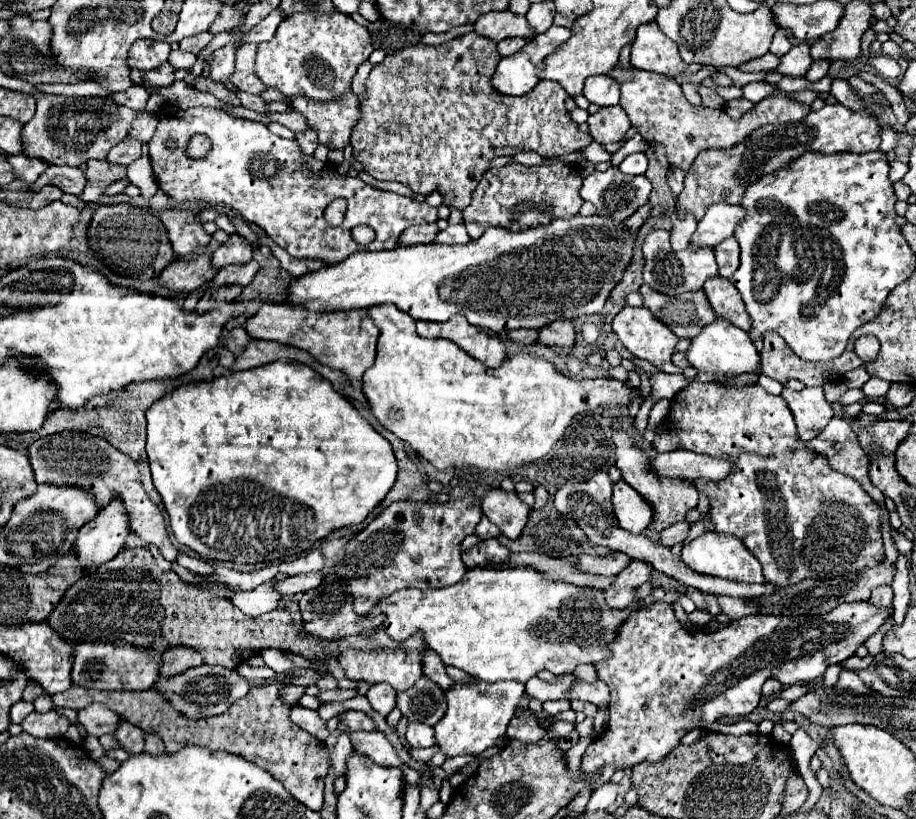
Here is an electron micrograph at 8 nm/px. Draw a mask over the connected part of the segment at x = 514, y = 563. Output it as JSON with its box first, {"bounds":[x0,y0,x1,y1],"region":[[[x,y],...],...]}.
{"bounds":[493,553,615,589],"region":[[[511,553],[511,559],[507,563],[501,563],[499,567],[493,569],[501,569],[501,567],[533,567],[535,571],[539,571],[541,575],[545,575],[551,581],[565,581],[565,583],[573,583],[573,585],[581,585],[581,587],[595,587],[595,589],[607,589],[615,577],[591,577],[587,573],[581,575],[581,571],[577,571],[575,565],[577,557],[547,557],[547,555],[539,555],[539,553]]]}

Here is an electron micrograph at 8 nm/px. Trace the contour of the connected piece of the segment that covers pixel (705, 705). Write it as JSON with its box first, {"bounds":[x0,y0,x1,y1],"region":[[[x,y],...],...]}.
{"bounds":[581,601,887,775],"region":[[[655,601],[641,605],[641,609],[631,613],[619,627],[617,637],[611,643],[611,655],[595,663],[599,679],[607,683],[611,691],[609,725],[607,731],[597,741],[591,741],[591,745],[585,749],[581,771],[593,775],[605,765],[629,769],[643,761],[657,763],[681,743],[687,731],[705,729],[719,717],[749,715],[759,705],[759,685],[763,685],[767,679],[777,679],[783,685],[813,683],[821,679],[831,665],[855,655],[855,649],[883,625],[887,615],[887,609],[879,609],[863,601],[843,603],[825,615],[749,615],[729,623],[729,627],[719,631],[689,633],[681,627],[669,603]]]}

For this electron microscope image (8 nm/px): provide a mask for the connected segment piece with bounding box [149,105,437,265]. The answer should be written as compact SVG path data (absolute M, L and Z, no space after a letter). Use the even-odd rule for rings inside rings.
M163 105L157 111L157 117L157 131L149 143L151 169L157 177L159 189L171 199L171 207L159 211L159 217L177 257L187 257L195 253L199 245L205 247L211 243L211 237L207 237L203 229L203 221L199 219L199 211L181 209L185 201L199 201L203 203L203 209L217 203L235 207L247 221L259 225L291 257L313 257L327 265L335 265L351 253L361 251L361 245L351 237L351 229L357 225L369 225L377 231L375 241L365 249L381 251L395 249L399 235L407 227L437 221L437 209L429 207L425 201L419 203L391 191L375 189L349 175L339 177L327 163L321 163L317 157L303 155L297 141L273 135L263 123L239 119L213 107L191 107L181 111L175 109L175 105ZM197 133L211 139L211 151L203 159L191 159L187 155L187 143ZM167 137L177 139L175 151L165 149L163 141ZM337 198L347 201L347 213L339 227L329 227L323 219L323 211Z

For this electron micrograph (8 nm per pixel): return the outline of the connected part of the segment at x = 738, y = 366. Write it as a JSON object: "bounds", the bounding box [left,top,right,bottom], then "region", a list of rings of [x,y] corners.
{"bounds":[687,319,761,375],"region":[[[715,319],[691,341],[687,359],[697,371],[707,371],[707,373],[717,373],[717,375],[759,373],[759,367],[761,367],[761,357],[753,345],[751,337],[747,335],[747,331],[735,327],[733,323],[729,323],[725,319]]]}

